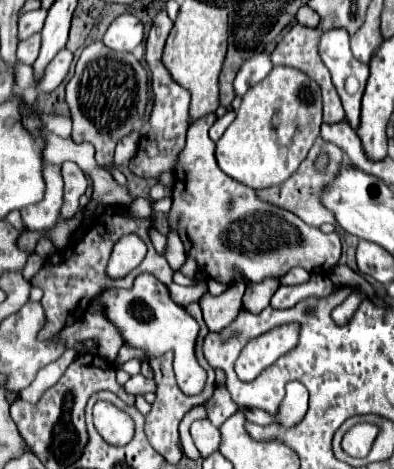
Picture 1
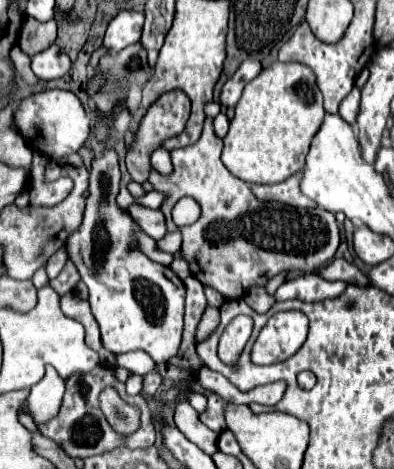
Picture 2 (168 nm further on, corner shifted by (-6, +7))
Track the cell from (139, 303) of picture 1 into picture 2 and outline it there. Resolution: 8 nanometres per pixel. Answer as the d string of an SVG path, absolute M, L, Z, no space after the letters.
M104 151L92 161L84 221L66 241L68 257L88 287L88 303L100 325L102 347L112 353L142 349L154 363L164 363L178 353L184 319L184 283L170 267L154 263L144 253L130 249L134 221L128 211L116 205L118 189L118 155L116 151Z

